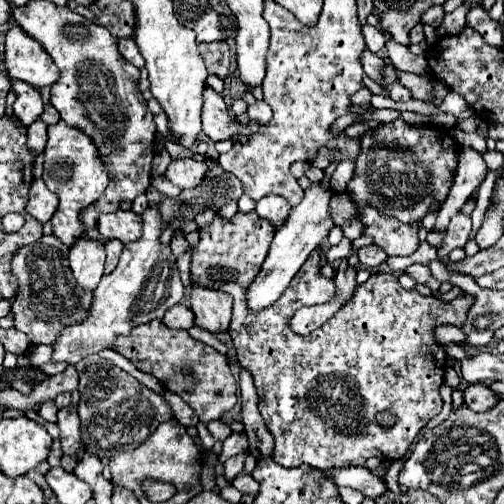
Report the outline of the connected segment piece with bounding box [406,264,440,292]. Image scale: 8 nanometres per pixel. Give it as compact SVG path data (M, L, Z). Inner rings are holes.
M414 264L414 266L410 266L410 268L406 268L406 274L410 274L416 282L420 282L420 284L426 284L432 292L436 292L438 288L440 288L440 282L432 276L432 272L430 272L430 268L428 266L424 266L424 264Z

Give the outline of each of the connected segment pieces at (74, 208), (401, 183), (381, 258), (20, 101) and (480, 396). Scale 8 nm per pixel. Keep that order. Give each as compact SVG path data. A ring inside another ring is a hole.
M60 120L56 126L48 128L48 146L44 154L44 174L42 180L50 192L60 198L60 206L52 216L52 234L66 246L72 246L82 234L84 226L80 214L86 206L94 204L108 186L108 172L92 140L78 128L68 126Z
M398 118L364 132L360 136L356 172L346 186L346 192L356 206L354 216L360 218L358 208L370 202L386 218L394 218L402 224L418 224L428 212L436 212L444 204L454 184L458 150L460 146L454 136L434 124L410 126Z
M364 246L358 250L358 258L364 266L380 266L386 262L386 254L384 250L380 250L378 246Z
M12 82L12 88L16 92L16 102L12 104L14 116L24 126L30 126L44 112L44 102L40 98L40 92L32 90L32 86L28 86L26 82Z
M470 384L464 388L464 404L474 412L486 412L496 404L496 394L484 384Z

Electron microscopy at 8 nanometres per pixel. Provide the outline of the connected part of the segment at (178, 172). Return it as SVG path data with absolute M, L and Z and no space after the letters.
M182 158L182 160L172 160L172 164L166 170L166 176L172 184L180 186L182 190L196 188L208 172L208 166L204 162L198 162L194 158Z

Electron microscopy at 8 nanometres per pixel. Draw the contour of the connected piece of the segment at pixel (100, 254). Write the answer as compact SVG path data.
M80 238L68 252L70 268L80 286L86 290L94 290L104 274L104 246L96 240Z

